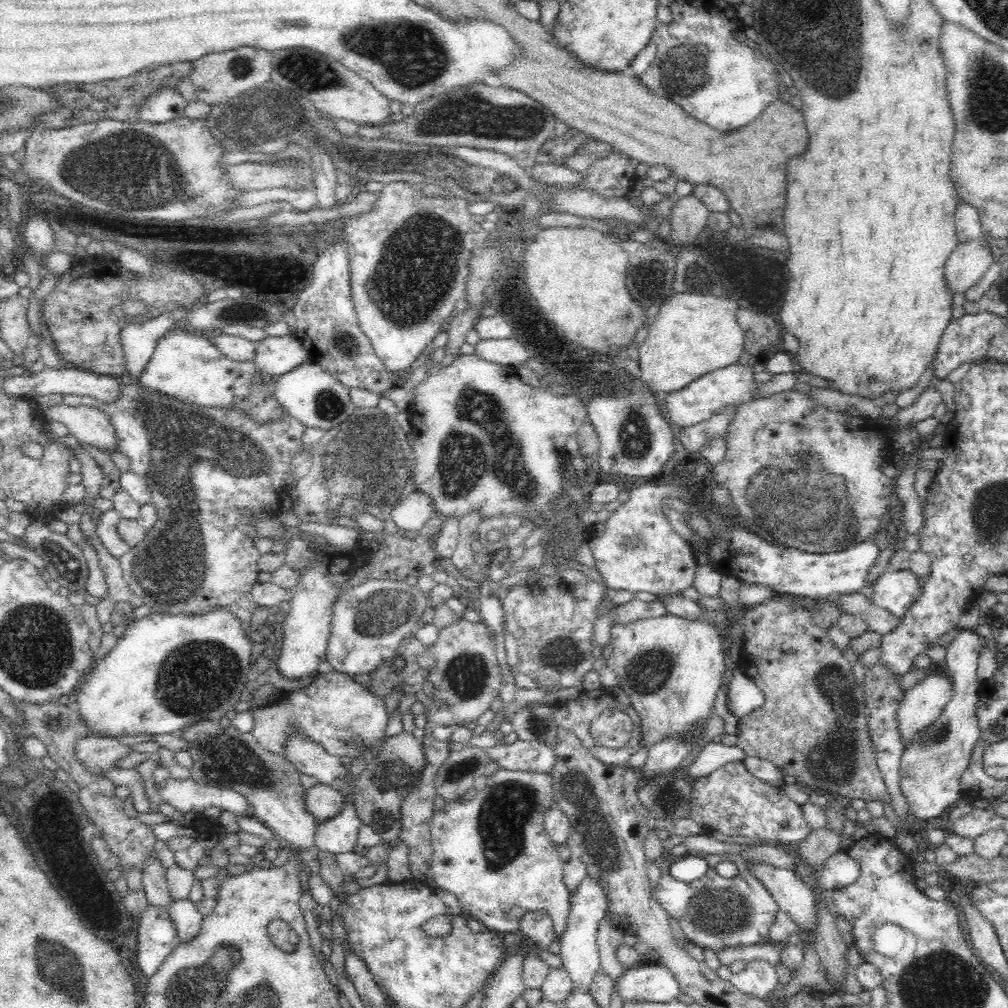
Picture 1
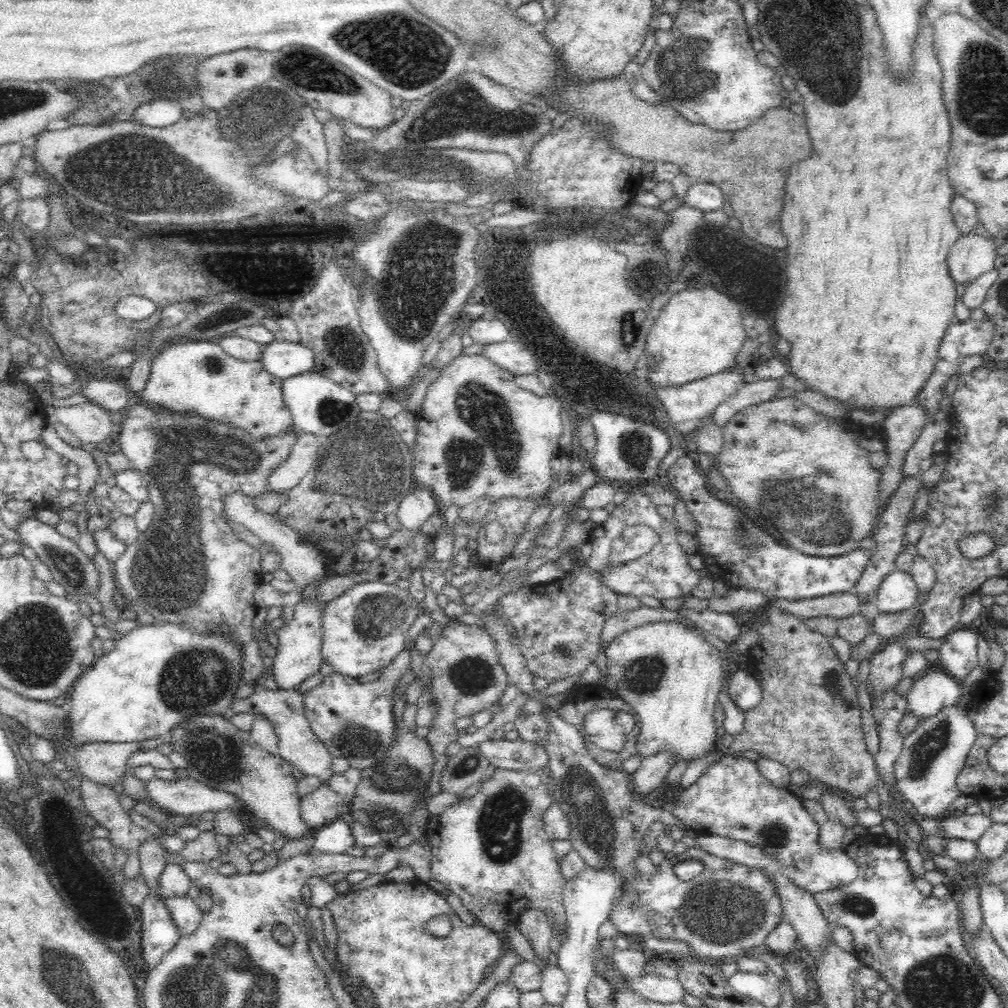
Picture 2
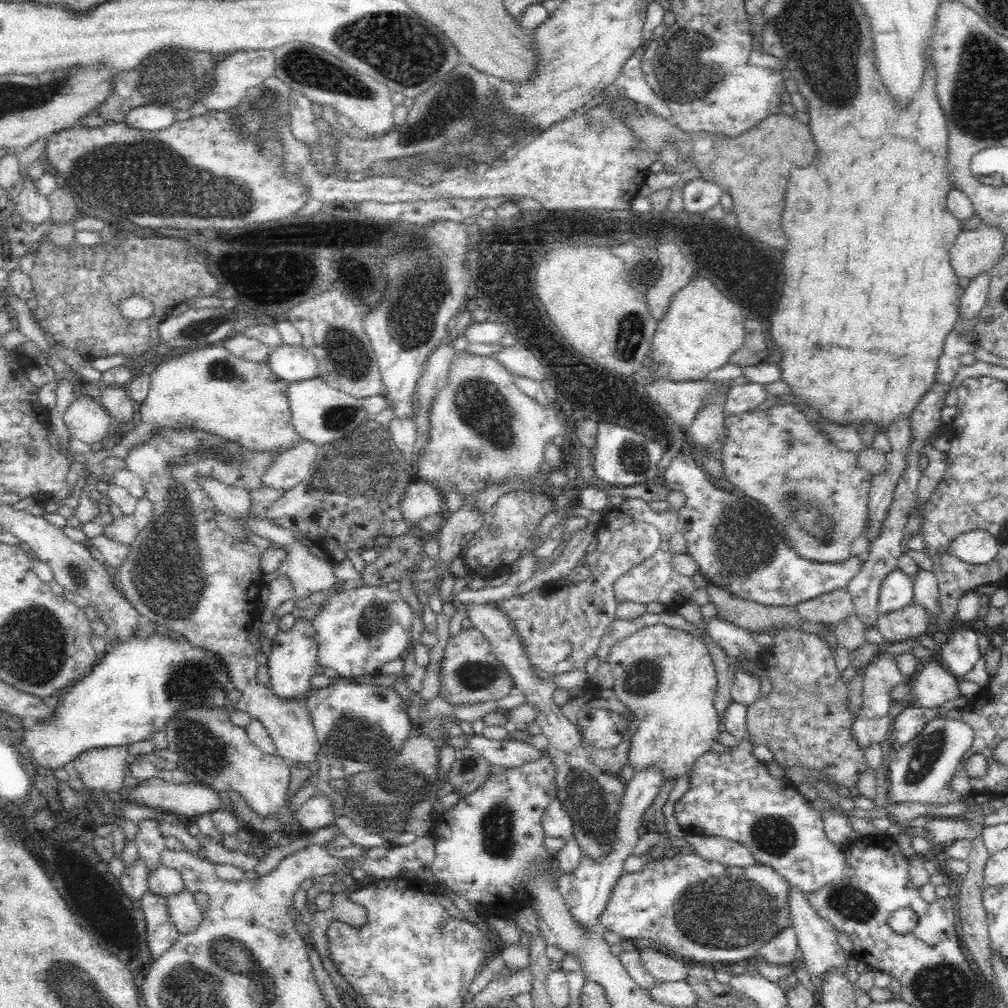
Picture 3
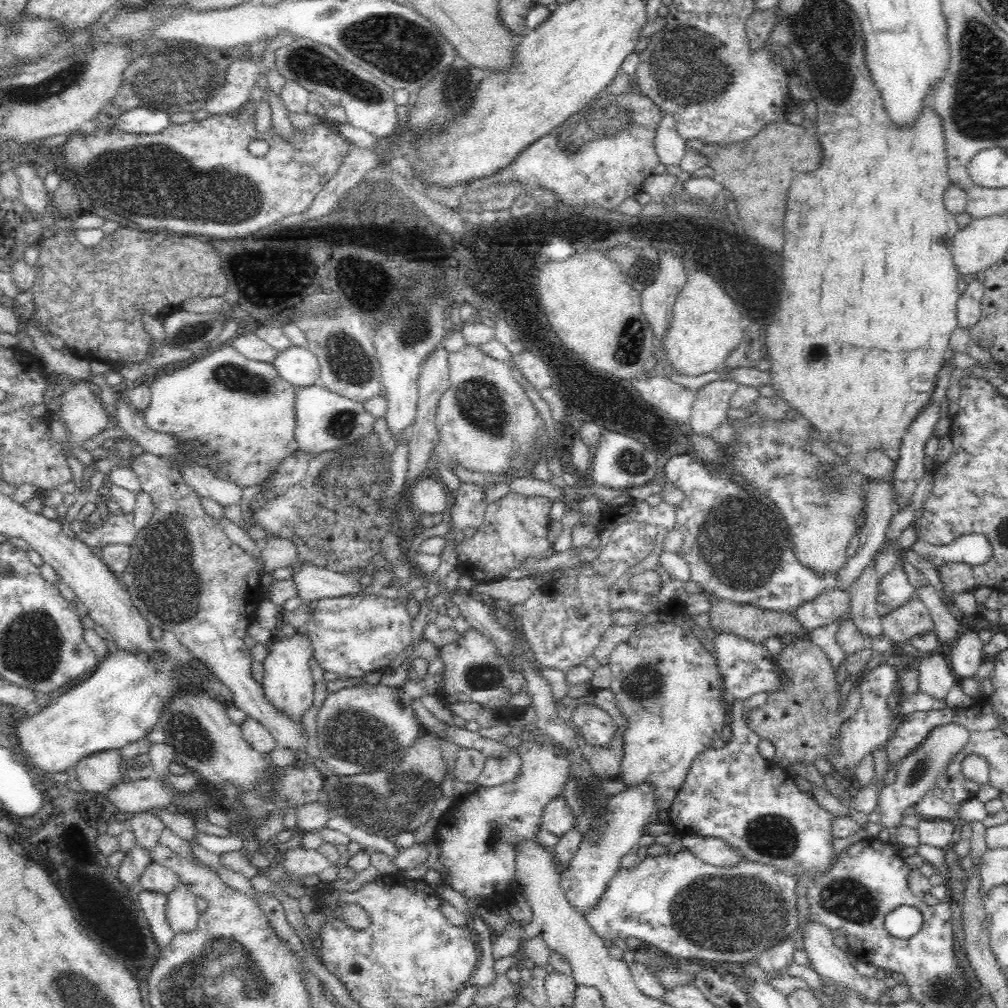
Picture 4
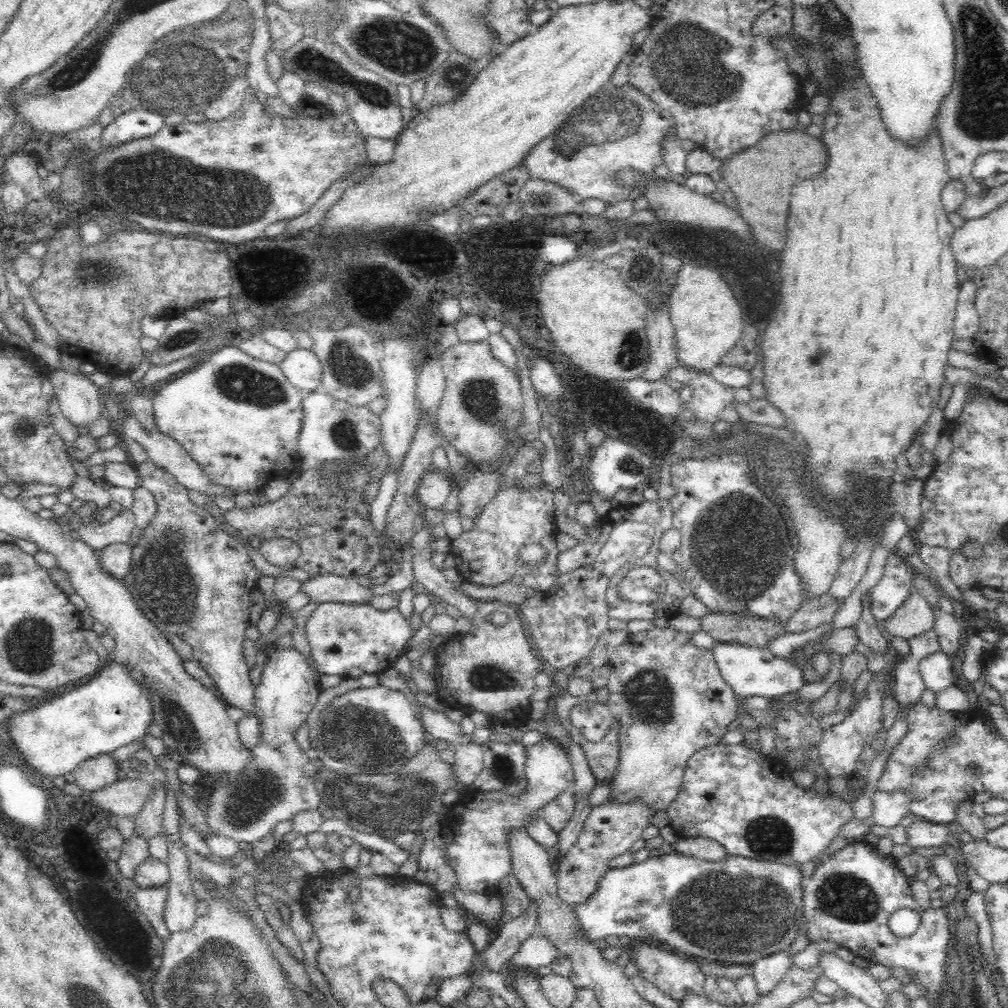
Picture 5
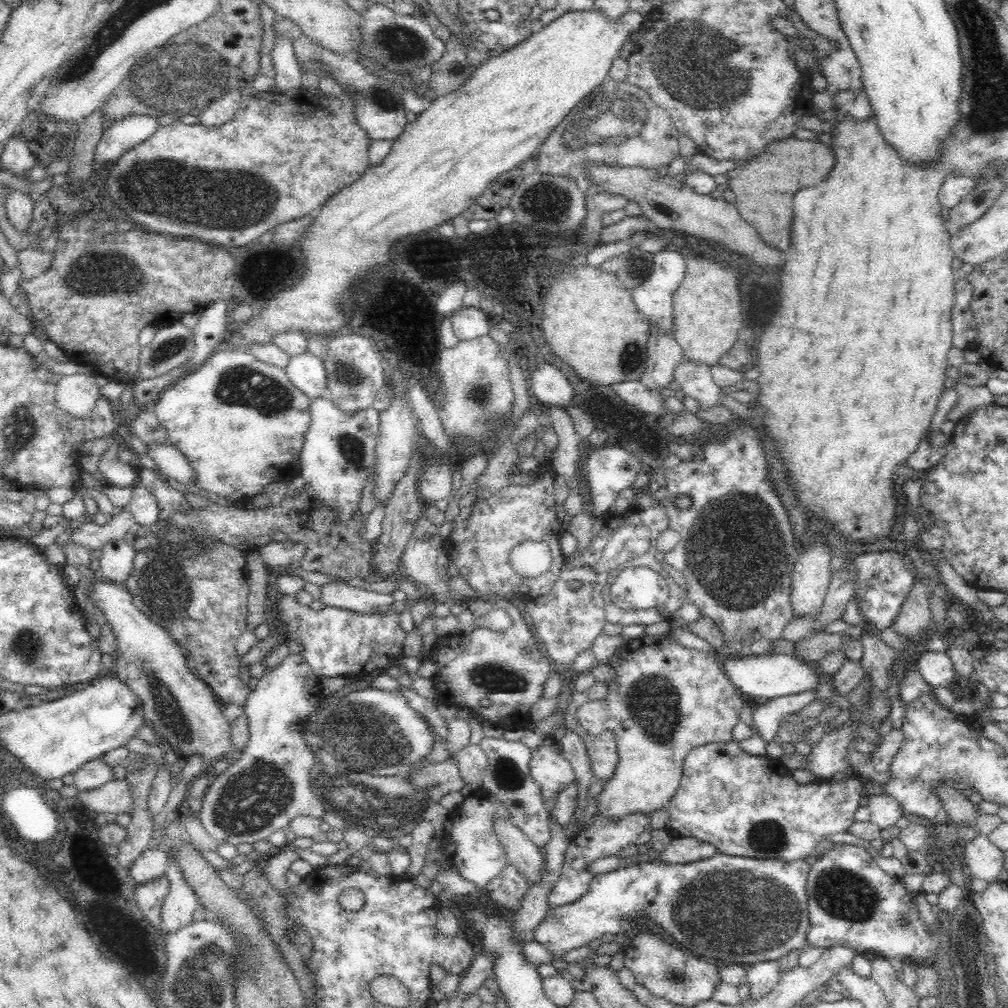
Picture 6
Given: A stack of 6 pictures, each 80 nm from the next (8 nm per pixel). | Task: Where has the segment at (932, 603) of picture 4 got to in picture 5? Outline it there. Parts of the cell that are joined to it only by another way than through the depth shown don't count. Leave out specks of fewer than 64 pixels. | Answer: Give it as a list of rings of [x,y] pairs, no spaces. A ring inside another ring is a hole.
[[[930,604],[933,612],[933,629],[939,638],[939,645],[942,652],[947,655],[956,656],[960,653],[960,623],[956,621],[956,615],[948,614],[935,604]]]

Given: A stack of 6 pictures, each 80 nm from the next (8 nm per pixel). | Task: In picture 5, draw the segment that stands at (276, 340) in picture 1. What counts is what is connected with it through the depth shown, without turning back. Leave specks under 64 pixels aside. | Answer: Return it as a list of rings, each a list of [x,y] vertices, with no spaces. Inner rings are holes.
[[[294,348],[286,352],[284,360],[278,362],[284,377],[300,392],[321,389],[322,370],[319,358],[305,348]]]

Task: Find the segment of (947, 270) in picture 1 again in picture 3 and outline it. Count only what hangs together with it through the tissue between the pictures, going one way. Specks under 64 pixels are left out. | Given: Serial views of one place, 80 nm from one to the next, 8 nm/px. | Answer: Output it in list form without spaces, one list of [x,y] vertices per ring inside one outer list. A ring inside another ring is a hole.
[[[982,223],[978,230],[962,230],[950,250],[950,265],[957,279],[989,273],[1005,254],[1005,234]]]

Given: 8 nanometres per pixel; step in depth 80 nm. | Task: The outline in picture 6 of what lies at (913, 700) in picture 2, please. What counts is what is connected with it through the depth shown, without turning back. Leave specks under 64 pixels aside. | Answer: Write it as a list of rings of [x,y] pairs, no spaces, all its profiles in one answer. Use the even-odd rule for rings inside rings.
[[[944,651],[920,654],[916,663],[922,678],[932,687],[945,686],[953,682],[955,668]]]

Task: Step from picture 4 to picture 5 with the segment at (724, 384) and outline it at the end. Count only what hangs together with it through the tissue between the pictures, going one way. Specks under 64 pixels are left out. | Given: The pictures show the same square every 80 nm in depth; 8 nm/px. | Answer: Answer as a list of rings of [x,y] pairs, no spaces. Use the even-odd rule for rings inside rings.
[[[679,365],[672,368],[667,373],[667,379],[678,386],[691,386],[692,400],[686,402],[685,408],[688,408],[688,410],[692,412],[696,421],[713,425],[716,421],[720,420],[719,416],[721,412],[726,408],[726,406],[730,405],[730,402],[732,402],[734,398],[735,388],[716,381],[709,372],[693,372],[684,366]]]

